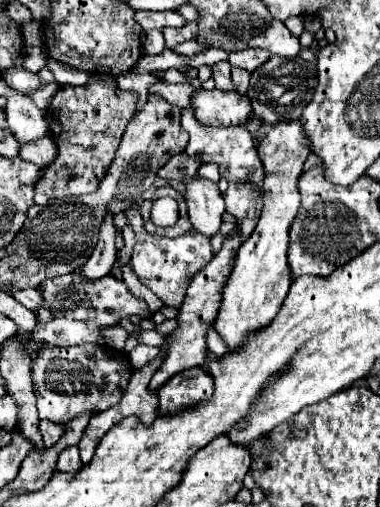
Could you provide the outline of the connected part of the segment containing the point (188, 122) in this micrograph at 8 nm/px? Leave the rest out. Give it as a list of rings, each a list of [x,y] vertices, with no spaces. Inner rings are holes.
[[[192,109],[182,111],[182,127],[190,135],[186,147],[188,155],[194,155],[194,159],[200,163],[216,163],[220,167],[220,175],[230,183],[250,183],[256,187],[256,191],[262,193],[262,163],[256,155],[254,141],[246,127],[206,127],[194,117]]]

